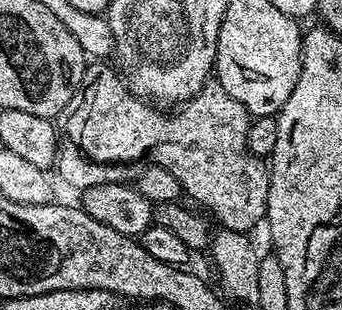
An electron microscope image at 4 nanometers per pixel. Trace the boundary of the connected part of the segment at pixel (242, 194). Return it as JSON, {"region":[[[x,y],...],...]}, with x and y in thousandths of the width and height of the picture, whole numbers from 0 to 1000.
{"region":[[[313,197],[257,200],[237,274],[196,345],[184,410],[178,397],[167,516],[175,571],[222,610],[298,590],[380,594],[404,581],[433,532],[450,532],[506,558],[532,626],[585,655],[596,684],[617,681],[614,703],[629,703],[643,735],[734,752],[754,719],[760,729],[781,700],[792,555],[784,529],[760,503],[743,500],[722,465],[737,374],[725,371],[716,339],[670,313],[637,261],[608,261],[556,326],[503,355],[512,358],[503,371],[474,371],[462,342],[383,303],[351,232],[319,206]]]}

